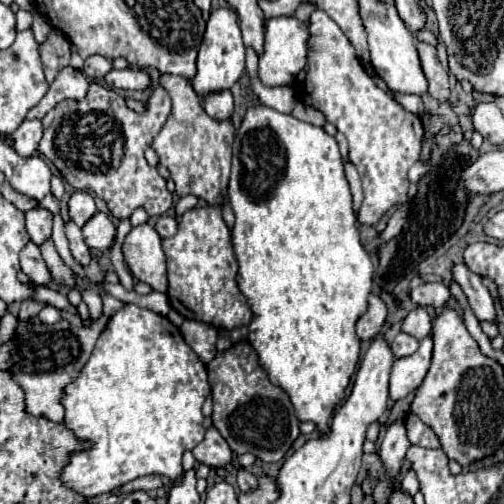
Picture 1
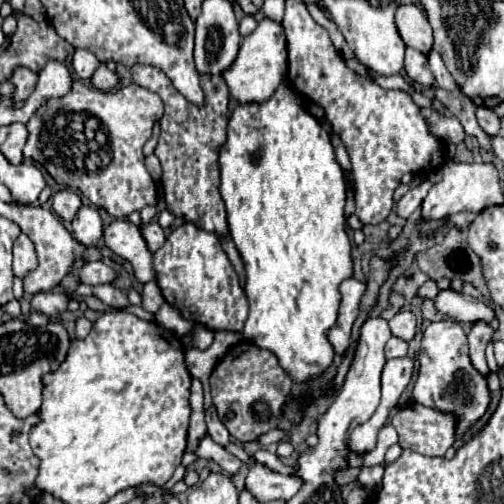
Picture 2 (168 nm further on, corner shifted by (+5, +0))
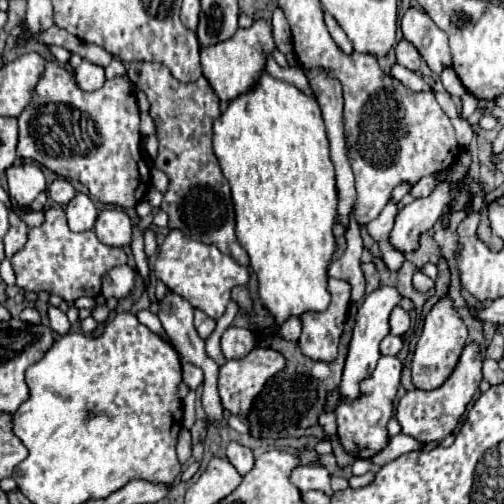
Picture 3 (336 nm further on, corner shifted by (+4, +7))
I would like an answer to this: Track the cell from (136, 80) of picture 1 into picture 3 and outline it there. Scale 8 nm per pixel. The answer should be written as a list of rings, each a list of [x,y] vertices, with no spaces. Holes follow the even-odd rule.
[[[82,60],[82,64],[74,70],[74,80],[78,80],[78,88],[86,90],[86,92],[94,92],[98,88],[102,88],[102,84],[106,82],[104,78],[104,68]]]

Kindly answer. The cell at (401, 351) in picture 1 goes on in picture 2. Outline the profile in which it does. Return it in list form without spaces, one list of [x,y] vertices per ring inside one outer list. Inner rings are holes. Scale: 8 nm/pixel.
[[[391,337],[385,345],[385,355],[387,359],[395,359],[395,357],[405,357],[407,355],[407,343],[403,339]]]

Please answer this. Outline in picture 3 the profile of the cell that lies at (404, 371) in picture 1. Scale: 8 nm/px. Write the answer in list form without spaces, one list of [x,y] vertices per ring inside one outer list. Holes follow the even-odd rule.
[[[380,356],[374,372],[362,380],[360,396],[348,404],[342,404],[336,410],[338,416],[338,438],[348,454],[354,458],[372,458],[380,450],[384,450],[390,442],[386,432],[386,424],[394,414],[394,396],[400,386],[402,362],[396,356]]]

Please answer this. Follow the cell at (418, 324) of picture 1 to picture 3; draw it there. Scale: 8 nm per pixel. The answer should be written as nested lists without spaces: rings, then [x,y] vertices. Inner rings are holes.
[[[396,306],[390,314],[390,334],[402,336],[408,328],[410,328],[410,314],[402,306]]]

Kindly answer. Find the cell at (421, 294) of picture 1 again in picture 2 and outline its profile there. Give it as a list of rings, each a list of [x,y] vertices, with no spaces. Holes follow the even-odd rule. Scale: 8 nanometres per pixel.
[[[453,289],[439,291],[439,295],[433,299],[435,309],[455,321],[465,321],[465,323],[475,323],[475,321],[493,321],[495,313],[489,309],[483,301],[477,301],[471,295],[457,293]]]

